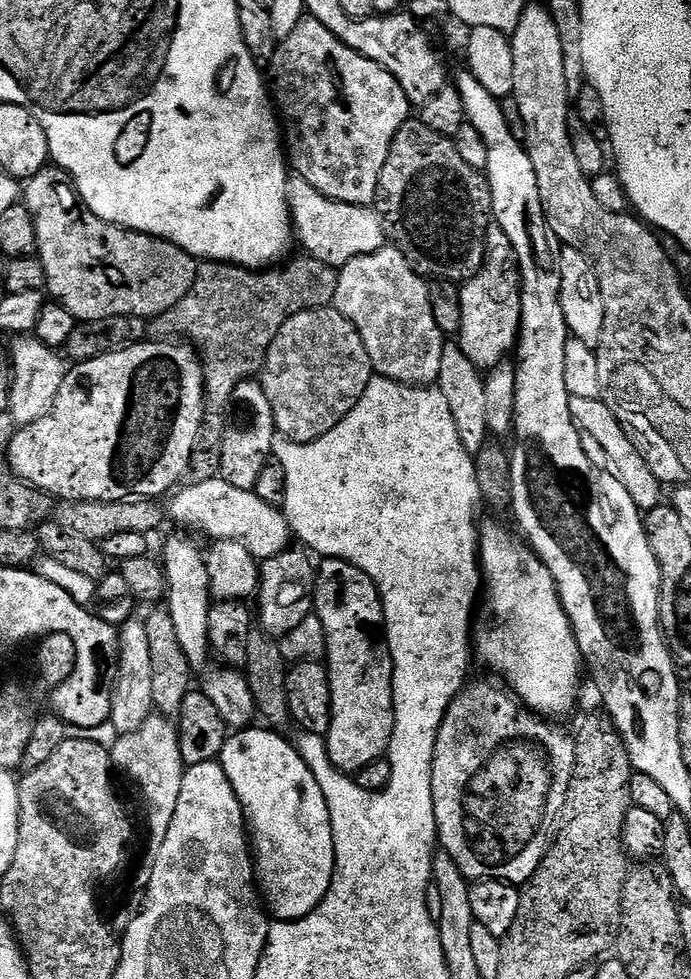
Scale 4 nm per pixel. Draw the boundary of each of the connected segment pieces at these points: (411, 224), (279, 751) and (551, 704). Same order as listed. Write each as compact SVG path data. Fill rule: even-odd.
M410 118L398 130L398 134L394 138L394 142L390 146L390 154L386 158L386 166L382 166L382 178L378 182L378 190L376 191L375 207L379 209L385 217L390 218L396 225L391 225L390 240L395 247L403 250L404 257L408 259L408 263L412 265L412 269L418 275L433 280L451 280L453 282L463 282L468 280L476 273L484 264L484 255L488 249L488 227L494 223L492 215L492 191L488 185L488 177L481 169L469 166L464 161L462 154L458 154L455 139L438 134L434 130L430 130L430 126L426 126L419 118Z
M256 727L233 731L222 746L218 759L244 811L250 851L254 857L256 886L267 911L277 921L301 920L320 905L322 898L326 898L334 878L334 830L330 826L330 810L326 798L322 798L322 786L318 786L295 743L271 727Z
M488 524L479 529L480 533L480 548L482 559L482 603L479 605L478 611L474 616L474 631L472 634L471 643L474 645L474 656L481 660L488 668L493 668L500 677L506 681L507 687L515 692L521 700L524 701L527 707L531 708L533 712L545 718L560 718L556 716L564 716L576 704L576 696L581 695L582 683L580 684L580 671L583 673L586 668L586 661L580 655L580 647L576 641L576 635L572 629L570 618L566 614L566 610L560 601L560 595L556 589L556 579L550 574L550 570L546 567L539 556L532 551L527 543L518 541L512 537L512 532L508 528L503 528L500 524Z

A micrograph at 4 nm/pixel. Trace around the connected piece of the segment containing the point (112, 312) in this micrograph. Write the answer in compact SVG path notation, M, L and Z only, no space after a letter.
M46 166L38 174L27 177L22 188L22 200L34 217L36 247L38 259L44 267L47 295L70 310L77 322L105 320L115 316L163 317L196 285L196 257L183 252L169 240L159 240L145 232L135 232L132 228L98 218L81 200L80 193L69 183L65 173L55 166Z

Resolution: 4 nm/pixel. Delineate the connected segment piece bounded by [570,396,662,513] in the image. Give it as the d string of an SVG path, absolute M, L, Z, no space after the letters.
M570 396L570 418L578 430L578 438L582 442L582 450L586 458L597 460L599 467L607 475L609 472L612 475L609 477L615 483L626 486L626 494L634 498L634 506L638 506L641 513L654 510L662 503L661 480L656 477L654 470L650 470L650 466L644 461L642 454L628 436L624 425L618 422L618 418L610 410L610 406L604 404L603 399Z

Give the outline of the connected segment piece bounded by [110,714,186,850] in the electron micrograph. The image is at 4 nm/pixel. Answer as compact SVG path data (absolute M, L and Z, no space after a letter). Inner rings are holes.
M153 714L134 734L117 735L110 745L113 765L120 768L136 780L140 792L144 795L144 804L148 807L148 844L155 850L162 846L166 830L170 830L170 821L174 819L174 809L178 807L178 794L182 791L182 778L186 765L180 749L180 733L177 725L167 716Z

